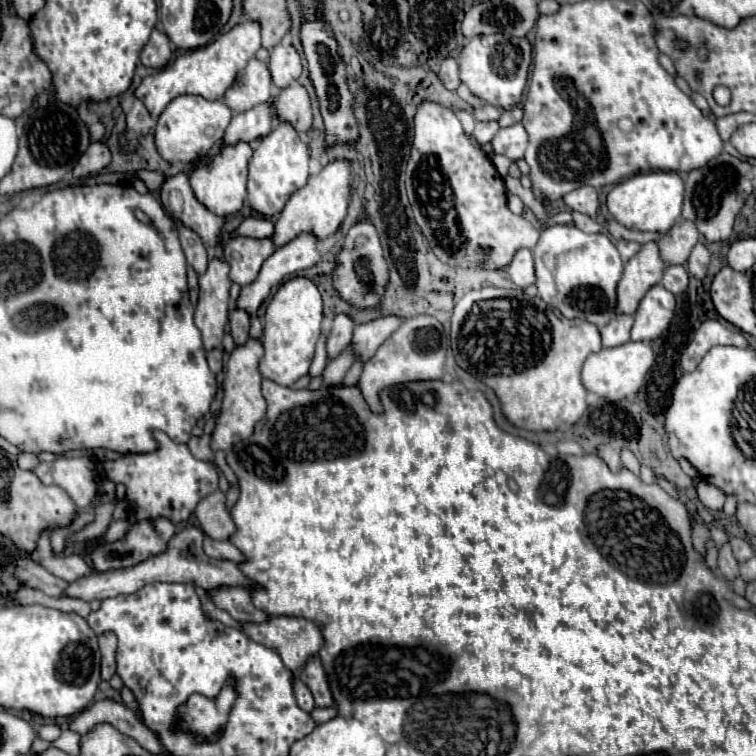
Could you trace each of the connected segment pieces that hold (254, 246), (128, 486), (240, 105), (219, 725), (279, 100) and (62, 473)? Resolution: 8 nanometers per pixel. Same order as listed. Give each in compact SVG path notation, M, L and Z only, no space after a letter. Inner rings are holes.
M231 238L223 246L223 258L231 268L229 272L231 282L239 286L251 284L257 278L261 264L273 254L273 250L275 246L269 238L263 238L263 240Z
M159 430L153 432L153 438L157 440L159 446L153 452L125 454L117 460L99 462L103 470L103 478L111 480L113 484L125 486L129 510L137 522L157 516L165 516L175 524L187 522L199 500L203 500L205 496L217 490L219 472L213 462L197 460L187 448L187 444L177 444Z
M251 58L249 64L239 72L233 86L225 92L223 102L233 112L239 114L251 110L257 104L267 102L271 92L273 92L273 84L267 66L257 58Z
M227 684L213 700L191 696L179 710L179 726L197 736L197 740L215 740L227 722L227 714L235 700L235 690Z
M291 84L279 92L275 92L269 100L273 108L273 116L277 122L291 124L297 132L307 132L311 128L311 106L307 90L299 84Z
M75 456L75 458L57 458L53 462L41 462L31 470L45 486L61 486L79 508L89 508L95 502L95 460L91 456Z

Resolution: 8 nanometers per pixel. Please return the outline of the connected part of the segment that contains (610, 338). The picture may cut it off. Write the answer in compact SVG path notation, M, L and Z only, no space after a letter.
M619 314L619 316L615 316L609 324L605 324L603 328L599 328L601 338L603 338L603 348L625 344L625 342L629 340L631 326L633 326L633 316Z

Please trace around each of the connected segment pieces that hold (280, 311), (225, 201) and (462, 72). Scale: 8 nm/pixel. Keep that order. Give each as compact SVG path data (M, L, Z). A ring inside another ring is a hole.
M307 278L287 280L271 298L265 312L263 338L261 338L265 354L259 362L261 376L281 386L291 386L301 376L305 376L309 372L315 344L319 340L321 318L323 318L323 304L315 284Z
M241 142L237 146L225 146L221 148L219 154L215 154L211 158L209 164L197 168L195 172L189 174L189 182L191 182L191 190L195 194L195 198L213 214L217 216L229 216L235 214L237 210L241 210L243 200L245 200L245 184L247 184L247 162L251 158L253 150L249 144Z
M505 34L471 38L459 56L459 78L479 100L497 108L509 110L521 102L527 72L531 64L531 44L527 38L515 38Z

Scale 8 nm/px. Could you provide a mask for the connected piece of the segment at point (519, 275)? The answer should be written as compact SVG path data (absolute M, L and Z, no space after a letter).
M519 250L513 258L513 262L507 268L507 278L519 286L527 288L535 282L535 270L533 270L533 254L531 250Z

